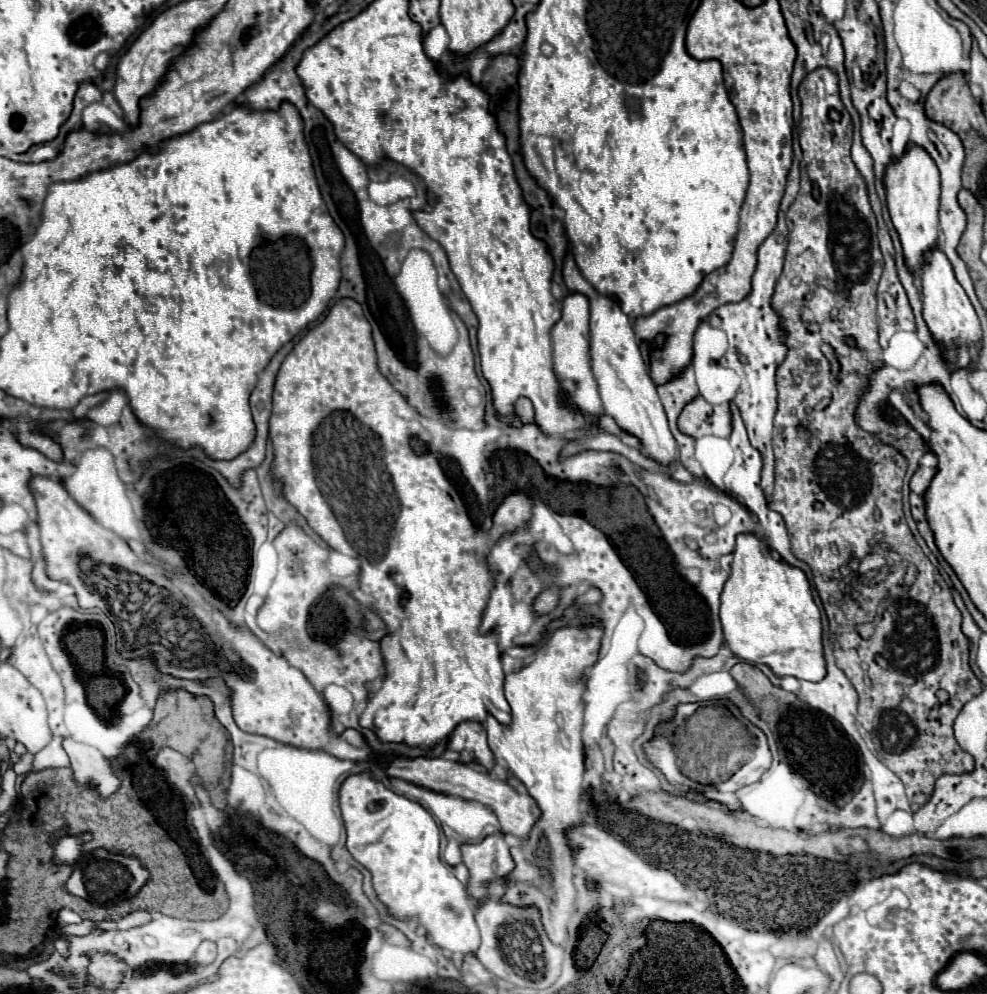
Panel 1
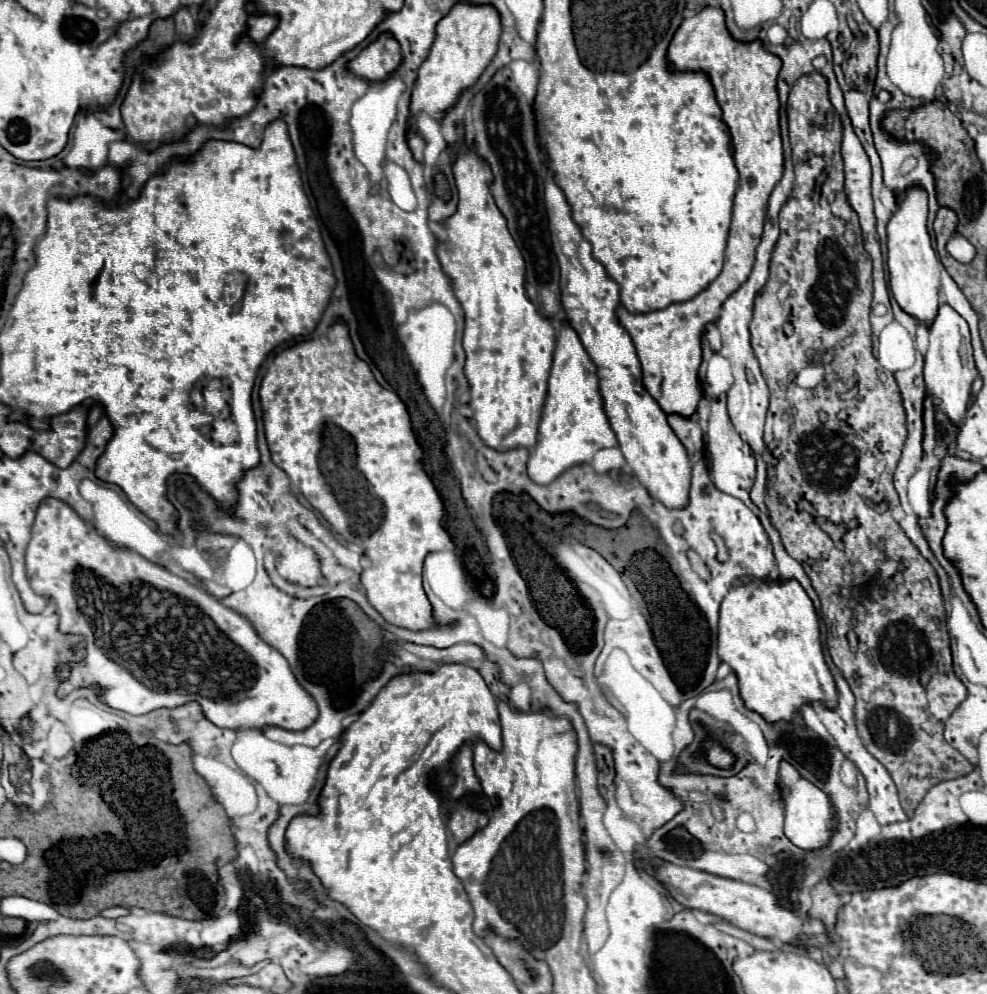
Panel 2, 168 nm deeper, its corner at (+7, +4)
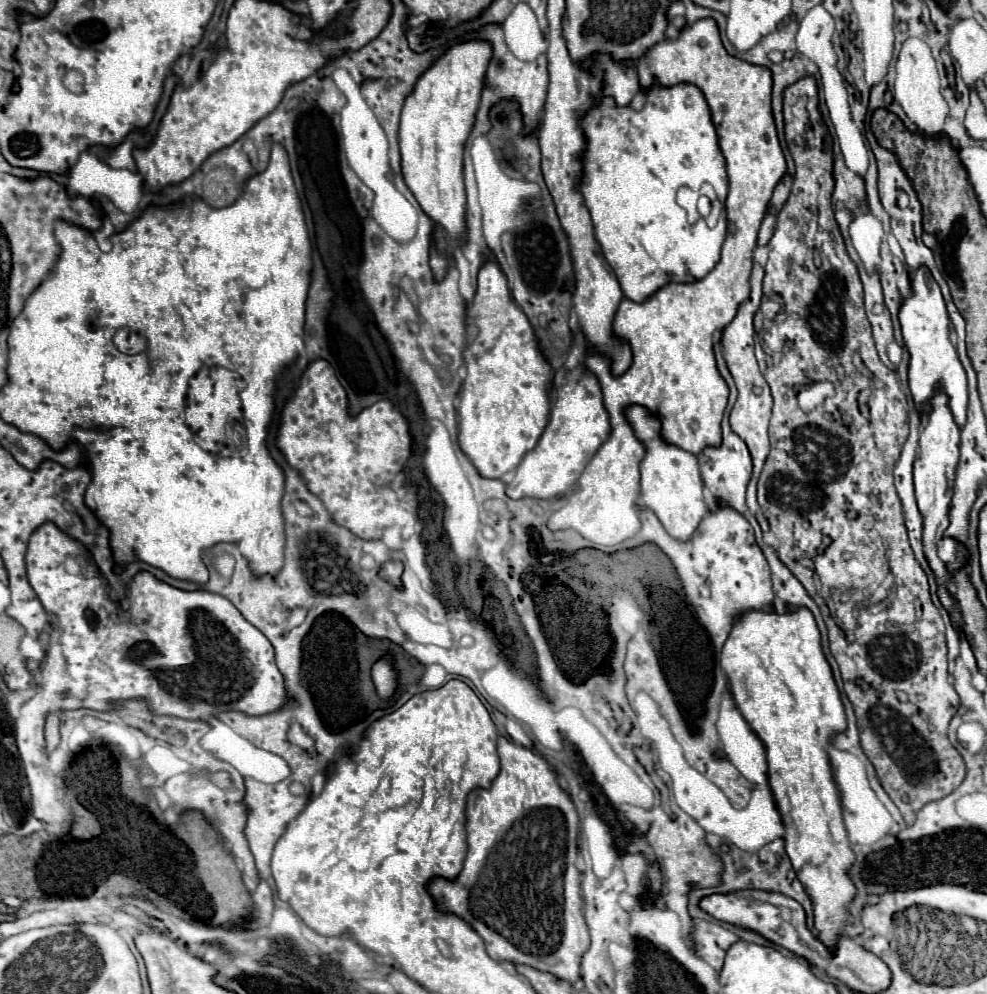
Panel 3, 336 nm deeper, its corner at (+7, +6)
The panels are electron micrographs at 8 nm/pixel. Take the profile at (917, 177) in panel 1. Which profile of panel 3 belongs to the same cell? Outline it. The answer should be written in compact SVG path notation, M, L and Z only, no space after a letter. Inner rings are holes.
M917 267L913 273L909 273L909 295L905 295L899 305L899 323L901 323L905 347L911 353L909 385L919 411L927 411L929 409L927 399L931 399L931 395L937 389L945 389L945 393L951 397L949 407L955 415L955 421L959 427L963 427L967 417L967 399L969 399L967 375L949 339L949 317L941 289L935 283L935 279L931 279L931 273L925 267Z

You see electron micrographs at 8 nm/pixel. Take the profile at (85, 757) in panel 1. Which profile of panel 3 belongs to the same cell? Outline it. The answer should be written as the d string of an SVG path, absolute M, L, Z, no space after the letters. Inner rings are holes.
M49 713L47 717L47 725L45 725L45 739L47 739L47 749L53 751L57 749L59 741L61 741L61 735L59 735L59 715L57 713Z

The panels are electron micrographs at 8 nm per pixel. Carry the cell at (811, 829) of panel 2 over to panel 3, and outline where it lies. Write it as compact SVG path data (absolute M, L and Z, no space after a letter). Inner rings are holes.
M789 607L785 613L775 613L773 609L745 611L733 621L729 637L721 651L721 667L727 673L741 715L765 745L769 763L769 787L785 825L785 851L793 863L793 869L797 871L799 881L805 885L807 893L813 899L815 929L819 931L819 939L827 947L833 947L841 933L841 927L849 921L847 903L855 897L855 887L847 877L847 869L855 857L847 839L839 791L827 755L831 735L845 731L847 723L831 667L821 649L821 635L813 613L807 607Z

